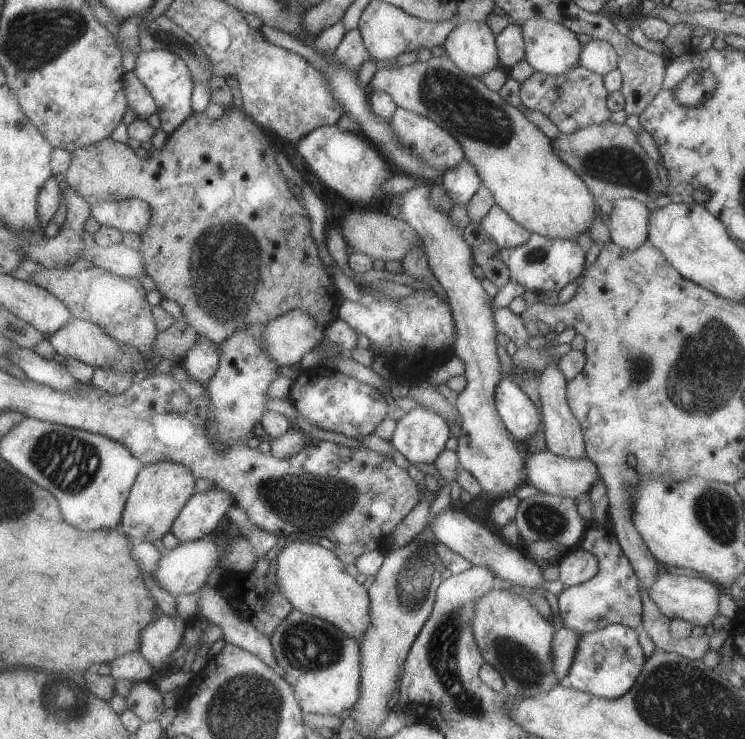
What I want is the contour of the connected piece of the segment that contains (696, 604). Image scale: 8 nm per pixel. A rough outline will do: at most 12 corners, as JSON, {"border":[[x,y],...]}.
{"border":[[663,570],[648,595],[668,619],[706,627],[724,592]]}

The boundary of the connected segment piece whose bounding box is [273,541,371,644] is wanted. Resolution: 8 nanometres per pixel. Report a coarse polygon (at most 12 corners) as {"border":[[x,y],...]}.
{"border":[[292,541],[276,562],[296,609],[362,644],[368,588],[335,552]]}

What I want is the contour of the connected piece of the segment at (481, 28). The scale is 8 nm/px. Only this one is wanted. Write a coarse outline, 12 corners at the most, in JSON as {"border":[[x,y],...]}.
{"border":[[462,21],[443,46],[465,74],[501,66],[486,22]]}

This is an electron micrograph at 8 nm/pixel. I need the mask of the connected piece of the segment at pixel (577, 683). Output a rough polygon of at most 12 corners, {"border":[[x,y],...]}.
{"border":[[619,623],[582,634],[570,687],[624,696],[647,660],[639,630]]}

